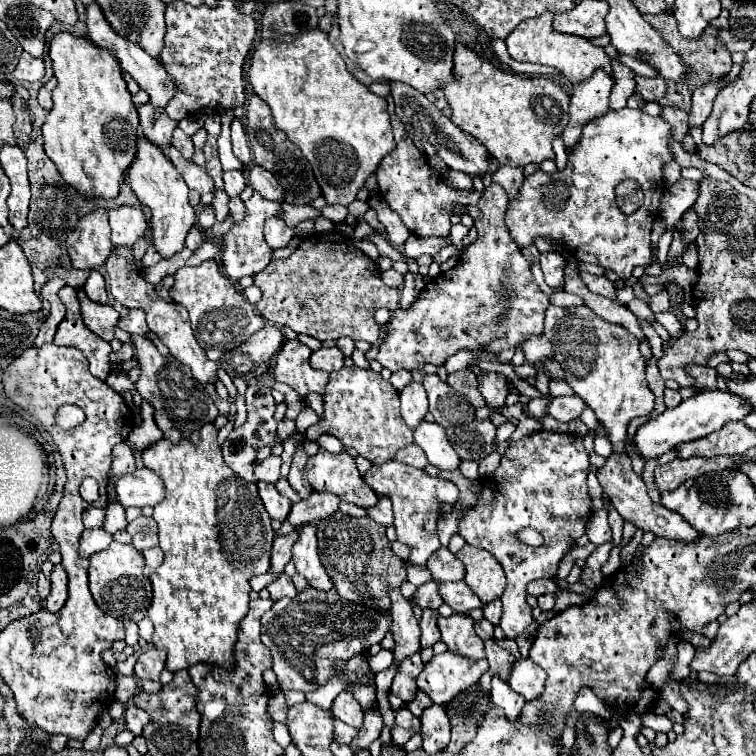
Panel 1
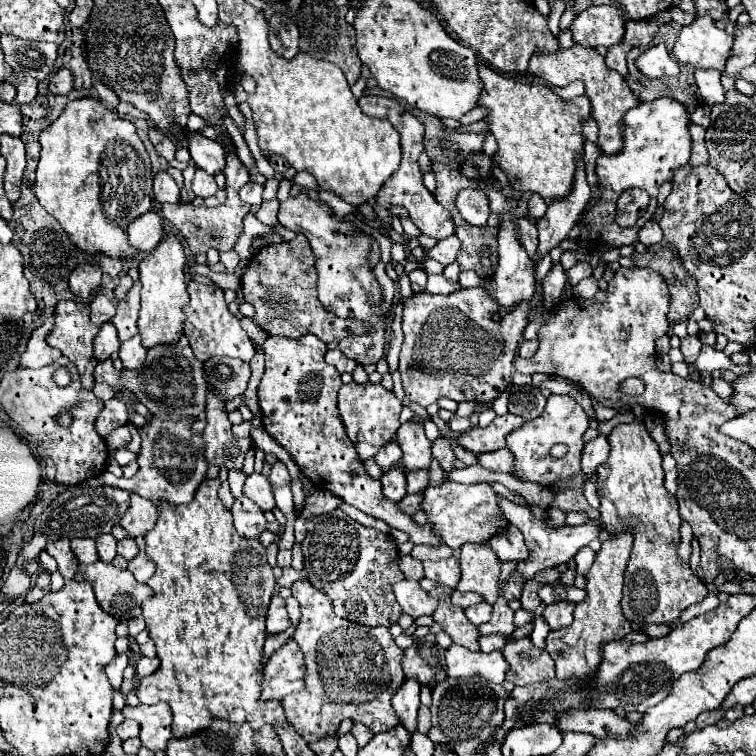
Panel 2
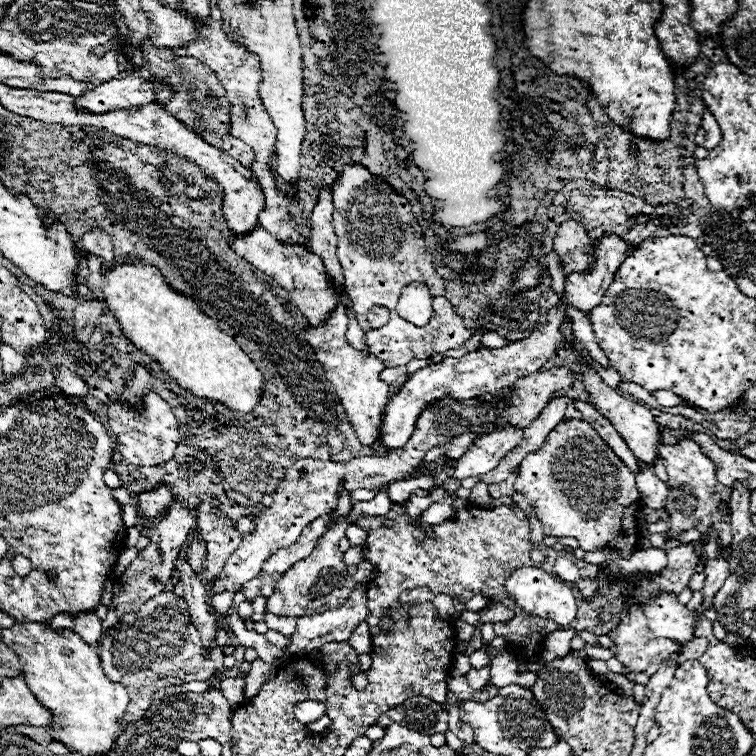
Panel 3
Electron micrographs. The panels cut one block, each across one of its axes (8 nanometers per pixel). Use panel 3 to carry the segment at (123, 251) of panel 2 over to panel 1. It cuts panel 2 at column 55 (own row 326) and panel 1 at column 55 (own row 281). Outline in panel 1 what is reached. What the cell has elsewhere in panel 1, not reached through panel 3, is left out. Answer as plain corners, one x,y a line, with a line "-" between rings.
58,32
48,50
58,86
52,92
54,108
44,126
44,150
62,178
86,196
116,198
126,168
136,154
138,112
122,76
116,54
94,46
92,40

